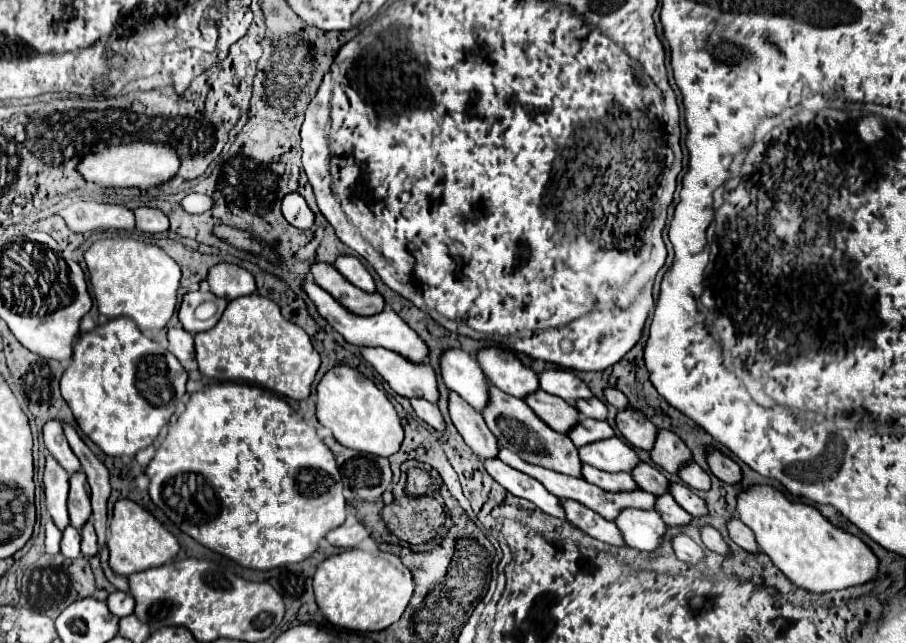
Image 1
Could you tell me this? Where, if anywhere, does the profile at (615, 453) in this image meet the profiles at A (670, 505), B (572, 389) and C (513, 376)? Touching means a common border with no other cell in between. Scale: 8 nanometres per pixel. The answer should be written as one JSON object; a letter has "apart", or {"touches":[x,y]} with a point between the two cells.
{"A":"apart","B":"apart","C":"apart"}

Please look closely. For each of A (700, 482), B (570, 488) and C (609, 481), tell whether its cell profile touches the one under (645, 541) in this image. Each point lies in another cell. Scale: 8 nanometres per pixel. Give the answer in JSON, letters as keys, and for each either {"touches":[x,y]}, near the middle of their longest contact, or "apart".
{"A":"apart","B":{"touches":[633,508]},"C":"apart"}

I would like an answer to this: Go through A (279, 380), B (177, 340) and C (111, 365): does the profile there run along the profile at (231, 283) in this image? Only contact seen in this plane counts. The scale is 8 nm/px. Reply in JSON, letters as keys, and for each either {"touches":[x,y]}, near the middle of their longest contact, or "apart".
{"A":{"touches":[241,295]},"B":"apart","C":"apart"}

